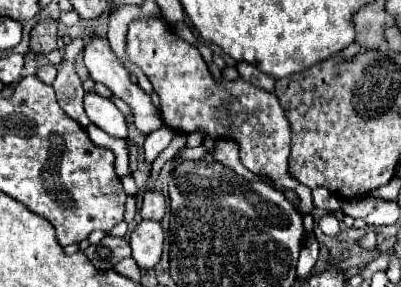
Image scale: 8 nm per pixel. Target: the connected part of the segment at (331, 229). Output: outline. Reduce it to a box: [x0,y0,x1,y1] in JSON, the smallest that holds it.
[318,214,340,237]

